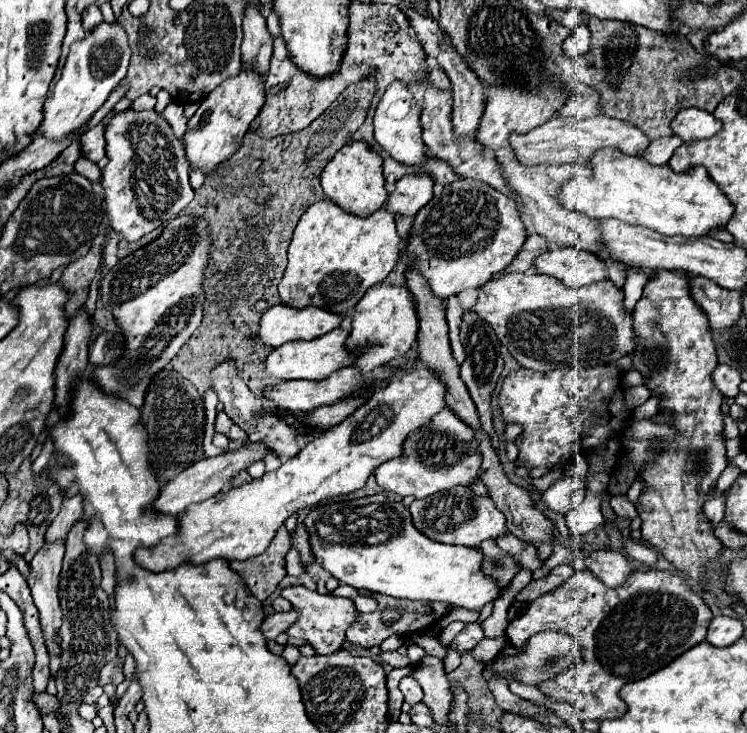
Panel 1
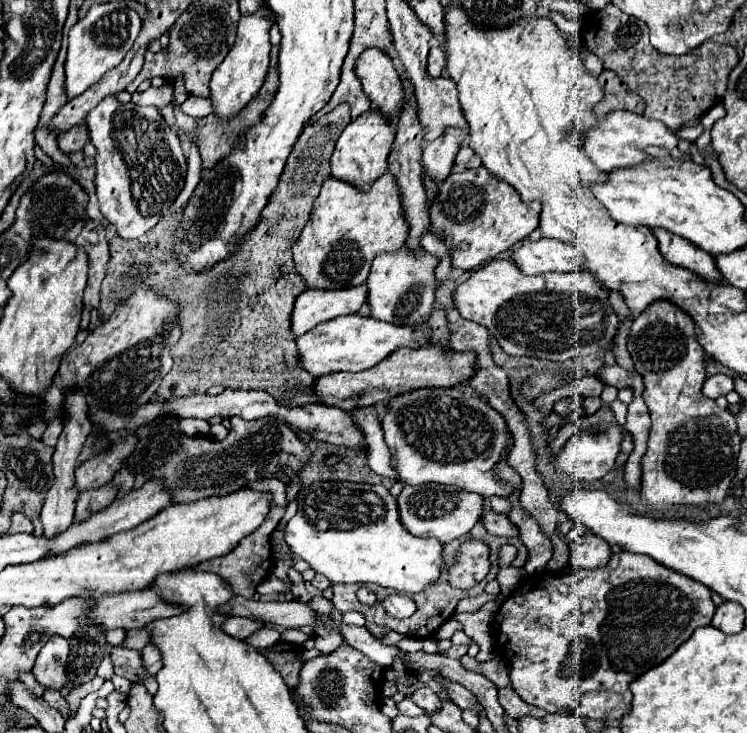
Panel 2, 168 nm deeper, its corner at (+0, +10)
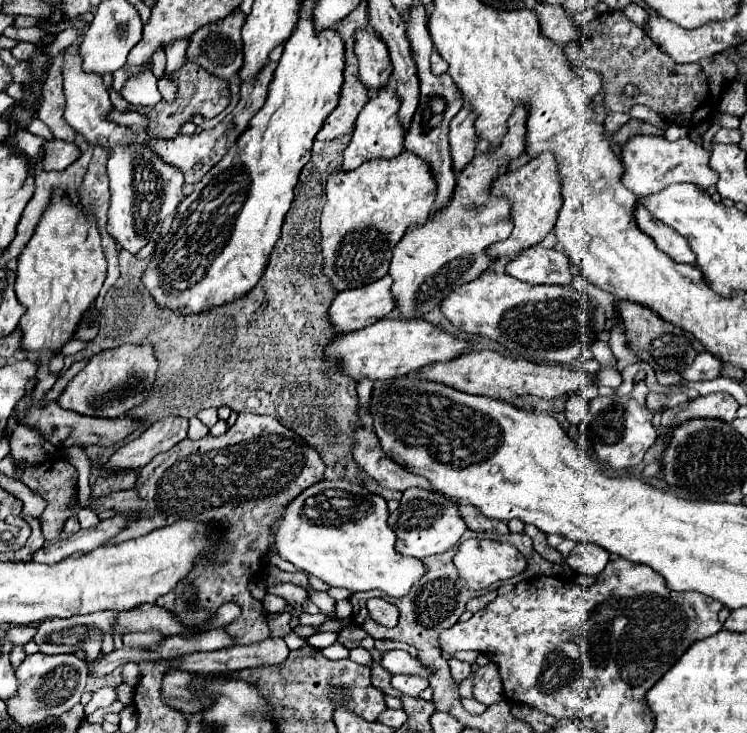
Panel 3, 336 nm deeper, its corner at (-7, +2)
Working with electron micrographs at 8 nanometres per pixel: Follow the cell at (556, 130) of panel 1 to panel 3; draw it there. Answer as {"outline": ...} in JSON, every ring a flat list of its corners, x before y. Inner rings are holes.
{"outline":[[637,135,623,147,623,185,637,193,639,197,647,197,663,191,673,183,693,183,701,189,709,189,717,183,717,173,709,167,709,151,703,149,701,143,693,143,689,137,667,141,665,137,653,135]]}

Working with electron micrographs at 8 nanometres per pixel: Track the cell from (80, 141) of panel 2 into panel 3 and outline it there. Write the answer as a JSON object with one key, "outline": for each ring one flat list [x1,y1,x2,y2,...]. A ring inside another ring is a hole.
{"outline":[[47,141,43,145,41,151,41,159,33,163,33,167,41,167,45,171,63,171,65,167,69,167,77,157,79,157,79,149,73,143,65,143,65,141]]}

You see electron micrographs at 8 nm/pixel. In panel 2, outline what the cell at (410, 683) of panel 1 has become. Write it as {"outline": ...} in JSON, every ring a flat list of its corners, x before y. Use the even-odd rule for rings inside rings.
{"outline":[[418,685,418,689,410,697,418,707,422,707,426,713,434,713,440,707,438,695,428,685]]}

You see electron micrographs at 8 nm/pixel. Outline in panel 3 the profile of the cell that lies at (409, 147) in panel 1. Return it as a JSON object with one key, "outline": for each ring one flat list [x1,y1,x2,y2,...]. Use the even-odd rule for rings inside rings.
{"outline":[[361,29,355,33,355,55,359,59,359,77,365,87,381,89,389,83,389,75,393,71,391,59,387,53,387,45,369,29]]}

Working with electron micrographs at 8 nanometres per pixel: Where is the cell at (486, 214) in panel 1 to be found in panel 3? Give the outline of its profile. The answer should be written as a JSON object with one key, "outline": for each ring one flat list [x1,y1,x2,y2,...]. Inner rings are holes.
{"outline":[[541,153,539,157,531,159,529,163,521,165,515,171,509,171,507,175,499,177,493,183,493,193,507,197,511,201,511,217,515,223,513,233,501,241,489,247,491,257,513,257,533,245,537,245,555,225,557,213,561,209,561,177,559,177,559,163,555,161,553,153]]}

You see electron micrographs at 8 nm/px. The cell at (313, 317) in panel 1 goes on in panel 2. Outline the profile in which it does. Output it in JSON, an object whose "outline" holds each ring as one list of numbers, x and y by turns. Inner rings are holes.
{"outline":[[366,285,324,291,324,289,306,289,294,301,290,329,294,335,304,335,314,329,318,323,336,319,340,315,356,313,366,301]]}

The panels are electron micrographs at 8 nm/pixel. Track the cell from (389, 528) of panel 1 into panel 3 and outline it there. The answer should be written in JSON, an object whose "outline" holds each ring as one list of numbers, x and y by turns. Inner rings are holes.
{"outline":[[323,479,299,493,299,497,295,497,295,501,291,501,279,519,271,525,271,533,275,535,273,545,281,559,293,563,297,569,309,575,323,579,331,587,345,587,351,593,379,589,391,597,403,597,409,593,411,585,423,577,425,565,419,559,395,553,395,533,387,525,387,517,389,513,383,497,369,493,357,483,343,479]]}

